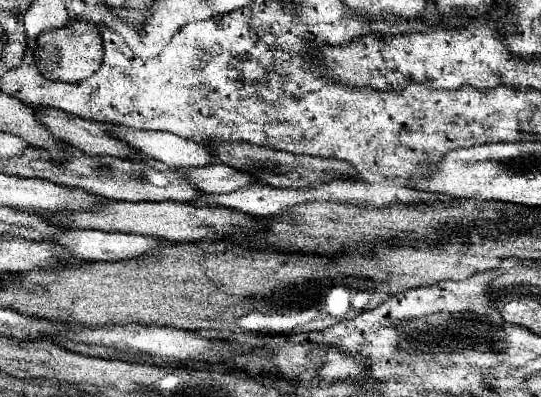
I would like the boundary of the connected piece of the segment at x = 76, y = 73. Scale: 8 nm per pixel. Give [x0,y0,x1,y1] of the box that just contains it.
[44,21,102,83]

